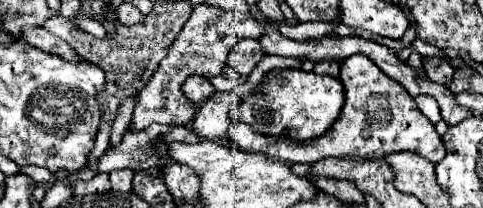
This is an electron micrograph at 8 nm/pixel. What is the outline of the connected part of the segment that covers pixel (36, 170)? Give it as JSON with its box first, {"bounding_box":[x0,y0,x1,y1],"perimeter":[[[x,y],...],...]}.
{"bounding_box":[20,165,57,184],"perimeter":[[[25,165],[20,168],[20,172],[23,174],[28,174],[37,183],[48,182],[54,184],[57,182],[56,176],[48,169],[35,166],[35,165]]]}

